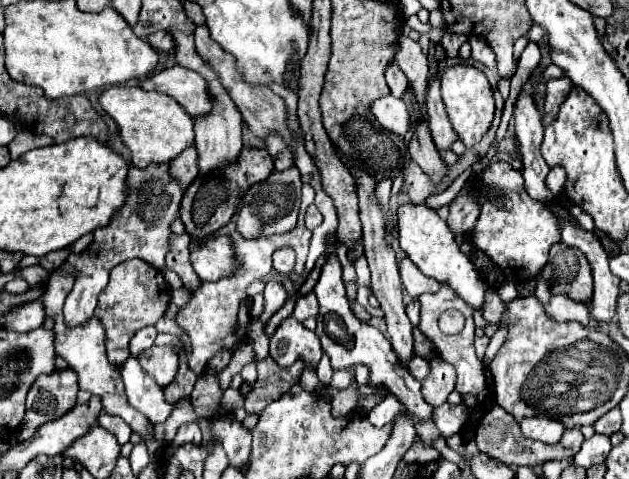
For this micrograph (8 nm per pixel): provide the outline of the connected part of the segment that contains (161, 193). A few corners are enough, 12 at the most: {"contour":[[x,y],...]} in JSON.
{"contour":[[171,164],[131,166],[125,204],[97,228],[63,306],[67,328],[93,318],[113,266],[165,266],[183,188]]}

